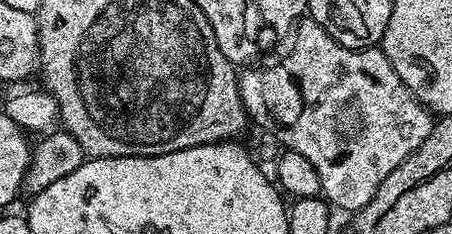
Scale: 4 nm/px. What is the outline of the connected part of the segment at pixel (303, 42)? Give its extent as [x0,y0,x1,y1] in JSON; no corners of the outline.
[240,17,436,213]

